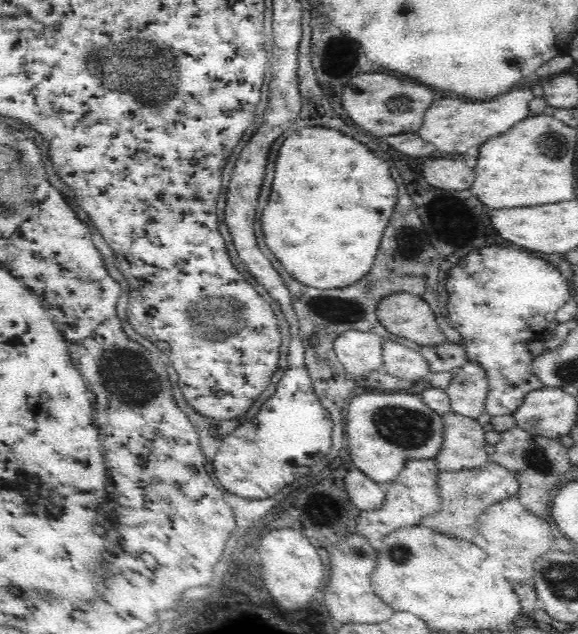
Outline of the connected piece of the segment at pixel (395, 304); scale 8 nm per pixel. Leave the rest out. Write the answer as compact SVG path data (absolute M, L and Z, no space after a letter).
M388 295L379 302L376 314L387 331L419 345L436 346L447 340L429 303L417 295Z

